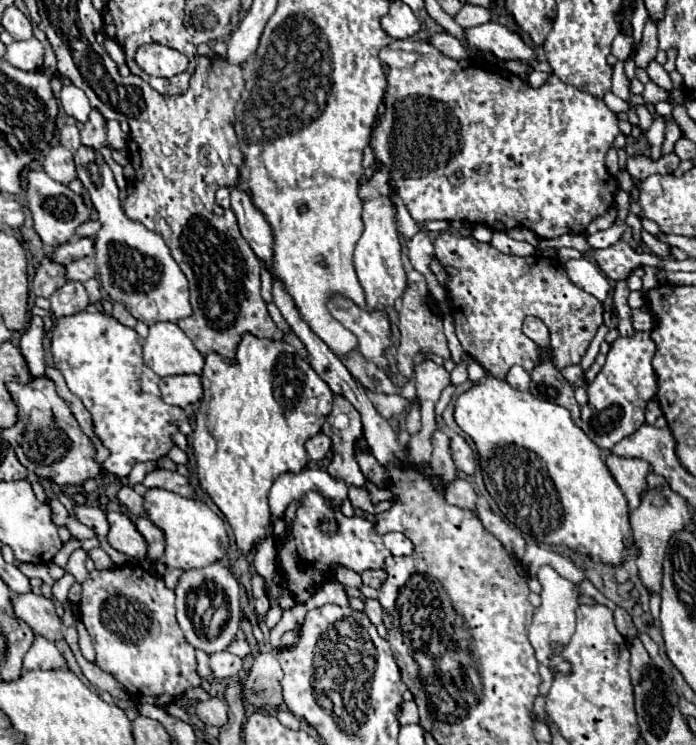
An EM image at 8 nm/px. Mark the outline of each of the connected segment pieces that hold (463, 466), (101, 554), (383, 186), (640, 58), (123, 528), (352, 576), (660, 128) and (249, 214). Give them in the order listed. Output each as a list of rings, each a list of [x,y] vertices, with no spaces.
[[[458,434],[452,436],[452,460],[456,464],[456,470],[470,476],[474,474],[474,466],[476,466],[476,460],[474,460],[474,452],[472,448],[466,444],[466,440]]]
[[[94,548],[94,550],[90,550],[90,558],[94,560],[94,566],[96,566],[98,570],[108,570],[108,568],[112,566],[110,556],[108,556],[102,548]]]
[[[380,168],[374,170],[374,176],[370,182],[364,182],[360,188],[360,198],[364,202],[362,220],[364,220],[364,234],[356,244],[354,250],[354,268],[358,274],[358,280],[366,294],[366,306],[368,310],[378,308],[390,308],[396,304],[398,298],[402,298],[406,290],[406,272],[400,260],[400,240],[398,230],[394,222],[394,206],[388,198],[388,194],[394,192],[388,184],[388,172]]]
[[[648,18],[646,20],[646,26],[644,26],[644,34],[642,34],[642,42],[638,46],[638,52],[636,52],[636,66],[642,66],[646,68],[650,60],[654,60],[656,56],[656,46],[658,46],[658,40],[656,40],[656,20]]]
[[[108,512],[106,518],[110,522],[110,530],[108,530],[108,536],[106,536],[108,544],[114,550],[118,550],[118,552],[122,552],[122,554],[126,554],[126,556],[130,556],[134,560],[144,558],[146,542],[138,534],[134,522],[122,512]]]
[[[336,566],[334,578],[336,578],[340,584],[352,586],[352,588],[360,588],[360,586],[362,586],[362,580],[360,580],[360,576],[358,576],[354,570],[348,570],[348,568],[344,568],[344,566]]]
[[[660,116],[654,120],[652,128],[646,132],[648,144],[650,144],[650,158],[658,160],[662,156],[662,144],[664,144],[664,126],[666,126],[666,116]]]
[[[236,186],[232,188],[232,210],[238,218],[238,226],[244,240],[248,240],[254,254],[260,260],[264,260],[266,266],[272,270],[272,244],[274,244],[272,228],[264,220],[262,212],[254,208],[250,196],[238,190]]]

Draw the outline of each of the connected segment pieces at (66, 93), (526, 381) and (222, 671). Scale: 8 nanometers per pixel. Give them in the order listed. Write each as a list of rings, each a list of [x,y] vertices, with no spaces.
[[[72,84],[62,86],[62,90],[58,94],[58,100],[60,100],[60,104],[62,104],[62,108],[66,110],[68,116],[74,116],[82,124],[88,120],[88,114],[90,114],[92,108],[88,104],[86,94],[80,88],[76,88]]]
[[[512,366],[506,380],[516,390],[530,390],[530,374],[522,366]]]
[[[218,652],[210,656],[208,662],[214,680],[224,680],[230,676],[236,676],[242,670],[242,660],[230,652]]]

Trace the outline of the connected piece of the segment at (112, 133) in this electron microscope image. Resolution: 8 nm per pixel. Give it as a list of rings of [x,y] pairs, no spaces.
[[[116,120],[108,122],[108,142],[112,148],[122,148],[122,150],[128,148],[128,136],[122,132],[122,128]]]

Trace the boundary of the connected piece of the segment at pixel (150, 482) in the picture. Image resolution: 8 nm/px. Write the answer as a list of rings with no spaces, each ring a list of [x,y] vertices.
[[[156,468],[156,470],[152,470],[152,472],[146,474],[146,478],[144,478],[142,484],[146,488],[162,488],[162,490],[170,490],[170,492],[176,492],[180,496],[192,498],[192,486],[188,484],[188,478],[180,476],[178,472]]]

